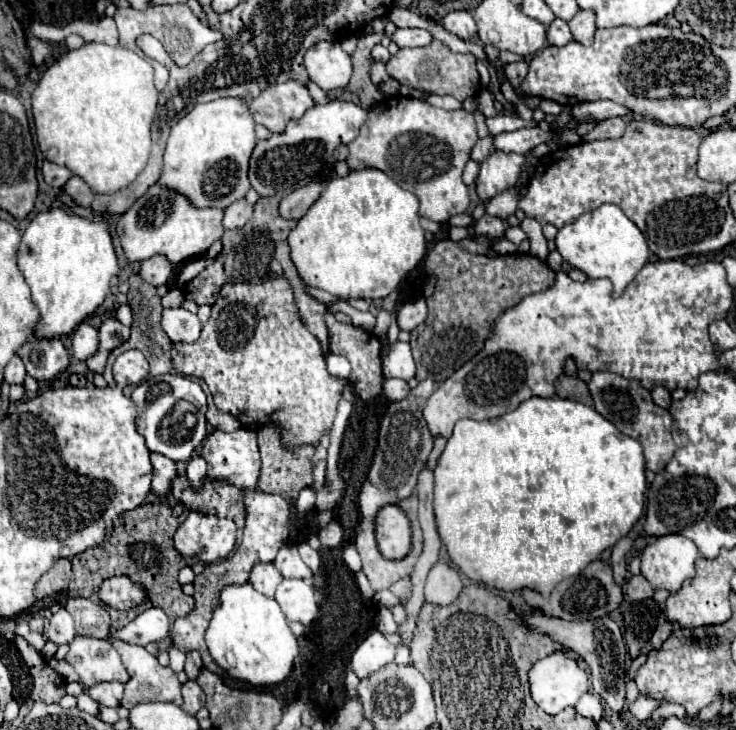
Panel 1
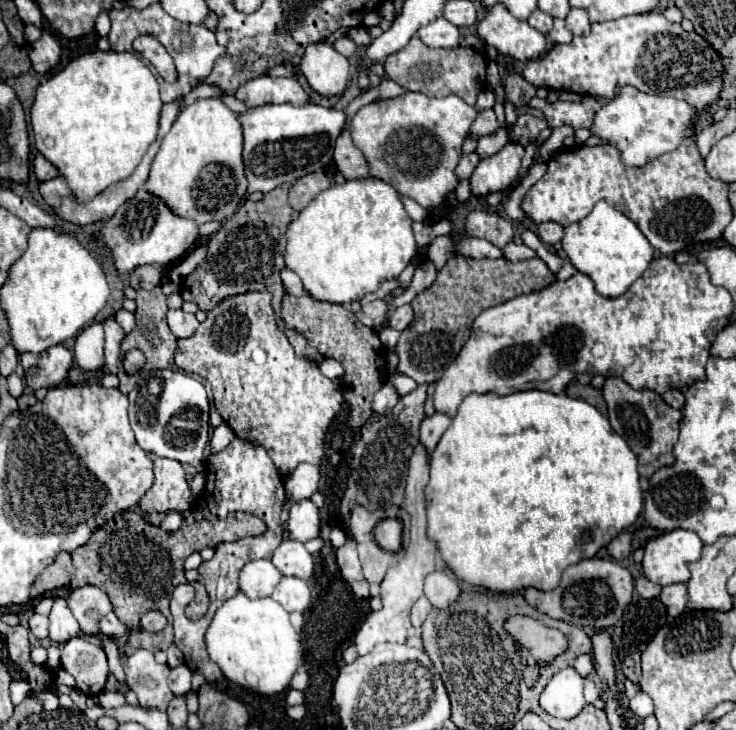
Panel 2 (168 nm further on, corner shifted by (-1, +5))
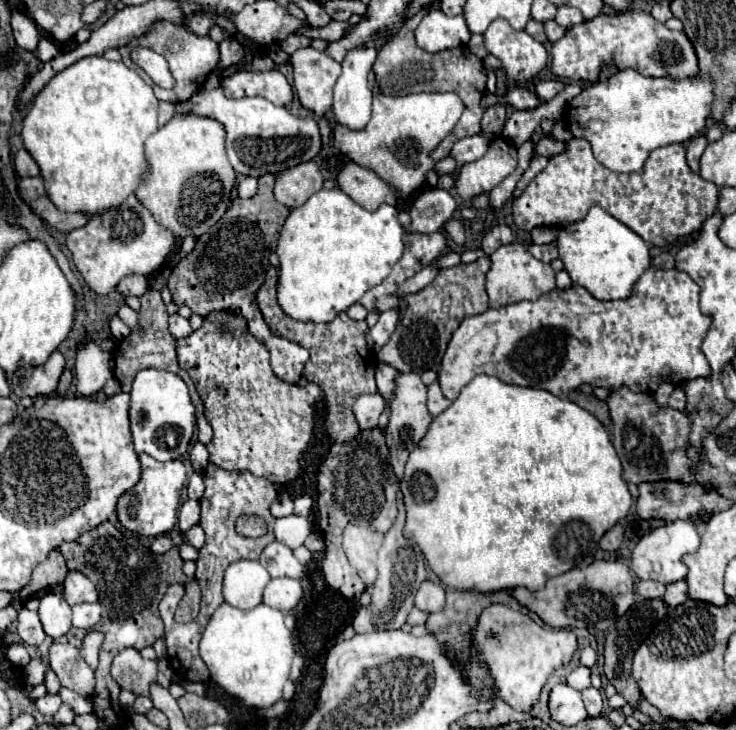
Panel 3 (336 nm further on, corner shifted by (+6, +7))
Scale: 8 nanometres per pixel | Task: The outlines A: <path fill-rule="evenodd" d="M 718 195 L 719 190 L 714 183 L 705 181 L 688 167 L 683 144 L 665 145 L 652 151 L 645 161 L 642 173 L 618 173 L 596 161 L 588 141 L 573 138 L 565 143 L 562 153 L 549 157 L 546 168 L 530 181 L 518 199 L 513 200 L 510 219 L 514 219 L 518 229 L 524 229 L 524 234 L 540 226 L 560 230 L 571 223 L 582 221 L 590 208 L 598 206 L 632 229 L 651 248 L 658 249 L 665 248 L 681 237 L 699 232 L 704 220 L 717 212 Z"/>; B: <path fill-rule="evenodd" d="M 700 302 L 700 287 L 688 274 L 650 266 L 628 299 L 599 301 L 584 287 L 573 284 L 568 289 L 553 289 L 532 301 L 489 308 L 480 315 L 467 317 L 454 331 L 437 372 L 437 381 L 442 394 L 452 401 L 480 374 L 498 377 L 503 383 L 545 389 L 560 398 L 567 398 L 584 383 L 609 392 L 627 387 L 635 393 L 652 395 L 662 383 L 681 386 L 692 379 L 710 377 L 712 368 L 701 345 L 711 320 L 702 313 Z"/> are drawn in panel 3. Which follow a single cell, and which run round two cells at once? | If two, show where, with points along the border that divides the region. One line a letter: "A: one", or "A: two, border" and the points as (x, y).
A: one
B: one

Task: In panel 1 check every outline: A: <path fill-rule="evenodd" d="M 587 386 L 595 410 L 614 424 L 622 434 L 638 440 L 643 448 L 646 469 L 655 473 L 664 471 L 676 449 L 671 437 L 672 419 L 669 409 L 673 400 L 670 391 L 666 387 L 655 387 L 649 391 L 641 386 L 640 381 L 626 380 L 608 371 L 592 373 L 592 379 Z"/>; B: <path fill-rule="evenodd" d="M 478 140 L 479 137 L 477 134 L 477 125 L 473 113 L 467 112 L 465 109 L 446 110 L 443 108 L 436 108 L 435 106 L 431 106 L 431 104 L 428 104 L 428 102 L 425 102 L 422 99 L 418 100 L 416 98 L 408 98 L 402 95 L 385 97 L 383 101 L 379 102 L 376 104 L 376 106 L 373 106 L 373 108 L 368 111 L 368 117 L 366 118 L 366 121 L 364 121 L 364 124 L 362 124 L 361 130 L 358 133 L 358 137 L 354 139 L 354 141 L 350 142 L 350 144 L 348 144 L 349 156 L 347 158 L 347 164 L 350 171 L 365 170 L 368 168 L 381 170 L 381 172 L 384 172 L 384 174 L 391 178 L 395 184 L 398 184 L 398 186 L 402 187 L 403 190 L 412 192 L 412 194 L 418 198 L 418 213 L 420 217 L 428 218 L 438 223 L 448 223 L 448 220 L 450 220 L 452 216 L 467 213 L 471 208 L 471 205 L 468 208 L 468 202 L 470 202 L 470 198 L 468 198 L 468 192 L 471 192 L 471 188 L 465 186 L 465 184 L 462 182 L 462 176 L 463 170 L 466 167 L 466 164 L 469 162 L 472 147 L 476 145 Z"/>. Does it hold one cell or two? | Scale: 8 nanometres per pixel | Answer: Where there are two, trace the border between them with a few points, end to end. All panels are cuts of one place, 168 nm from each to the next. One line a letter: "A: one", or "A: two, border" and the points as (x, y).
A: two, border (651, 391), (650, 397), (658, 405), (668, 409)
B: one

